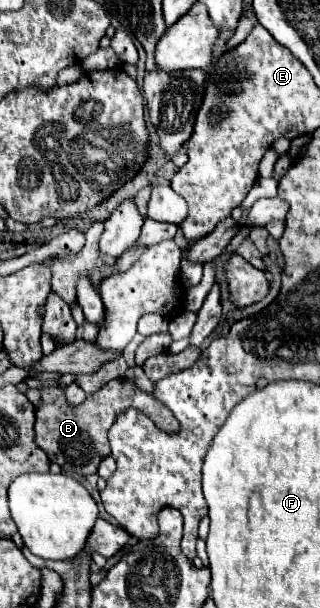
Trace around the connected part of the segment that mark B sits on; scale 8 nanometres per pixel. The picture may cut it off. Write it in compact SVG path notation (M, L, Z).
M112 380L108 382L104 388L100 388L98 392L90 394L82 404L72 406L66 400L66 394L62 388L42 388L42 400L40 404L34 406L36 412L36 432L40 430L42 436L42 450L48 454L50 462L60 464L62 472L74 472L74 474L82 474L82 476L90 476L96 474L98 464L102 462L102 458L106 458L110 454L110 444L108 444L108 430L114 424L116 416L128 408L136 408L140 412L144 412L146 416L150 416L150 420L162 428L164 432L174 434L178 430L178 420L174 418L174 414L158 400L152 398L152 394L146 394L144 390L140 390L138 386L132 386L134 382L130 380Z

